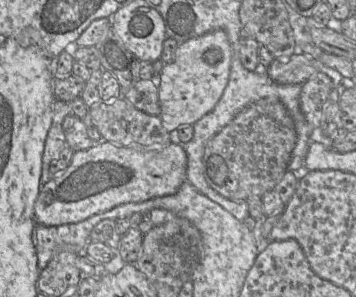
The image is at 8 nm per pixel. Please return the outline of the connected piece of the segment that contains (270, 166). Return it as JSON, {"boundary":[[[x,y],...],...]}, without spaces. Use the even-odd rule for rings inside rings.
{"boundary":[[[263,98],[241,110],[205,145],[202,172],[209,187],[232,201],[261,197],[287,171],[296,144],[294,122],[278,98]]]}

